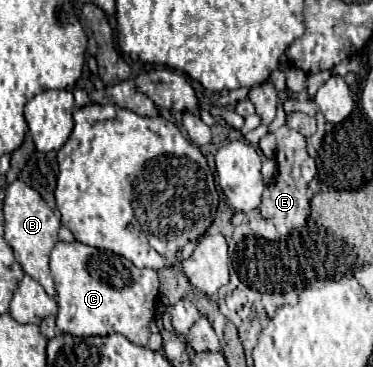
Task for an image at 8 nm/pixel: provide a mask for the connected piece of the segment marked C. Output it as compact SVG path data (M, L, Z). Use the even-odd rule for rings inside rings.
M58 241L50 253L50 269L58 291L56 325L62 333L78 337L122 333L134 345L148 343L148 323L154 319L160 287L154 269L138 269L130 261L126 265L124 257L80 241Z

